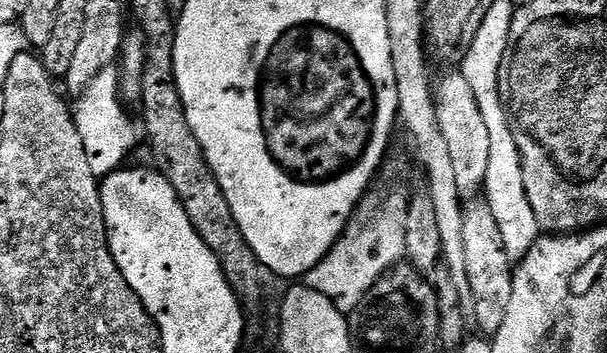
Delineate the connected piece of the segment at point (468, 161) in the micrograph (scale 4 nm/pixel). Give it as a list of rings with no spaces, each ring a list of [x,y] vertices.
[[[453,72],[441,83],[436,83],[435,101],[439,128],[447,140],[447,149],[451,152],[451,164],[455,167],[455,180],[459,184],[461,197],[465,200],[476,199],[482,193],[487,180],[487,167],[491,160],[491,136],[487,132],[483,112],[479,112],[475,92],[460,72]]]

